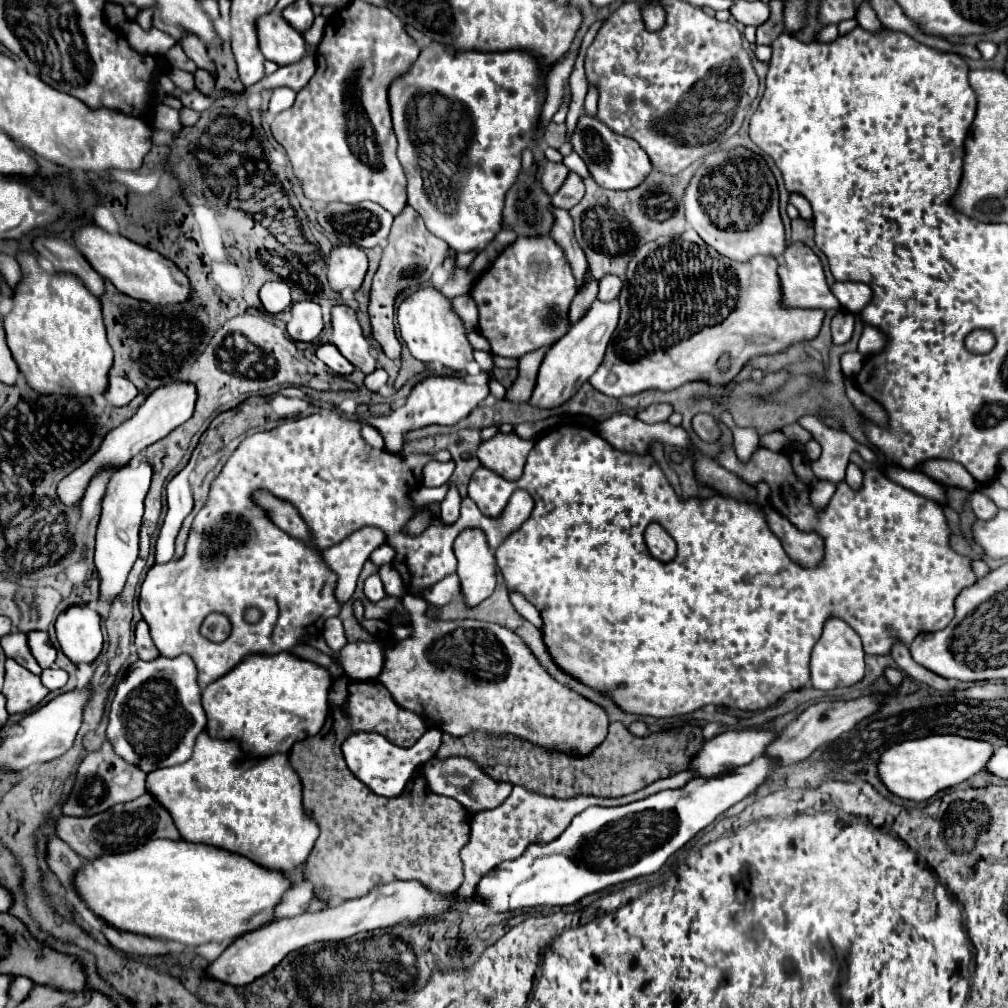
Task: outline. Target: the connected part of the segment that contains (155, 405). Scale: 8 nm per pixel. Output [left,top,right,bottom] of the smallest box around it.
[56,382,196,508]

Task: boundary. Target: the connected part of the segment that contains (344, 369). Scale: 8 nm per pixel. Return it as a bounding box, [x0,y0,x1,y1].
[316,344,354,374]

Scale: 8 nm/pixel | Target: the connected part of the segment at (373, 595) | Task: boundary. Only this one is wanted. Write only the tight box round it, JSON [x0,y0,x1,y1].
[364,574,386,602]

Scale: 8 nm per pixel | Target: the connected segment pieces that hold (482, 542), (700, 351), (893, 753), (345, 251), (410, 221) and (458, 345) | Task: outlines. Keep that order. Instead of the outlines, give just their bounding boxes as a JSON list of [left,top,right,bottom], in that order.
[[454,528,496,606],[590,230,824,398],[878,734,994,802],[328,246,368,292],[368,206,448,360],[398,282,472,372]]

